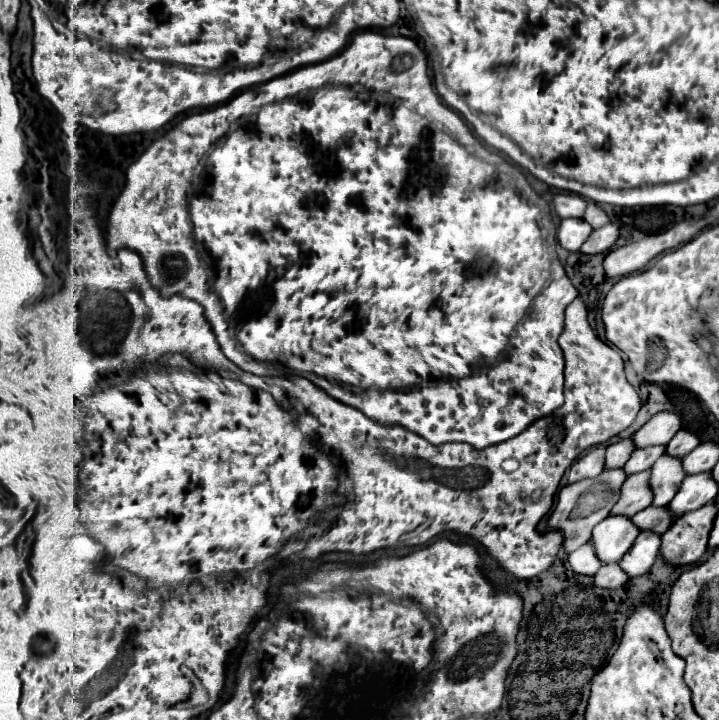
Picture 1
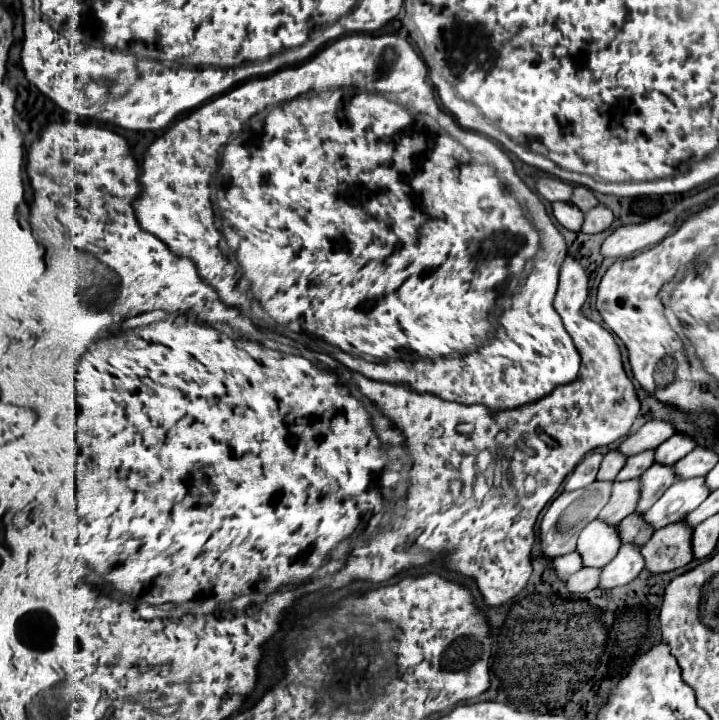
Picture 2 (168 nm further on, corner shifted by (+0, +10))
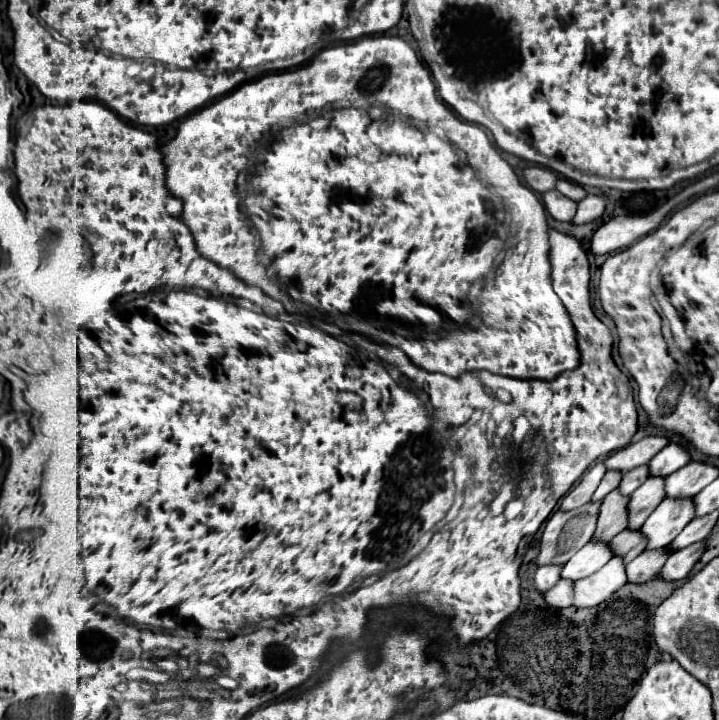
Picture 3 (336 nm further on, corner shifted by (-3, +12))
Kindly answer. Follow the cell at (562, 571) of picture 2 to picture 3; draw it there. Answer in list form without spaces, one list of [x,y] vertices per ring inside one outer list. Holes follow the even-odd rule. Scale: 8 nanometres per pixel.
[[[541,566],[541,568],[537,568],[537,572],[533,576],[535,590],[539,594],[545,594],[559,580],[559,572],[561,572],[561,566]]]

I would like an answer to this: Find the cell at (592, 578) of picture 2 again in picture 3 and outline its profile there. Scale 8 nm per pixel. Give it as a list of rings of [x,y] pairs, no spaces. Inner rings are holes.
[[[559,580],[549,592],[545,592],[543,596],[545,604],[549,608],[555,608],[555,610],[561,610],[561,608],[567,608],[571,606],[573,602],[573,582],[569,580]]]

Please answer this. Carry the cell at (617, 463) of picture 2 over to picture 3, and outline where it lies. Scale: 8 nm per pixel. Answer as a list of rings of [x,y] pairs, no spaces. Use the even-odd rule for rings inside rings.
[[[605,472],[605,476],[603,476],[599,488],[595,490],[591,502],[599,502],[599,500],[603,500],[611,490],[615,490],[615,488],[619,486],[619,482],[621,482],[621,474],[619,474],[619,472]]]

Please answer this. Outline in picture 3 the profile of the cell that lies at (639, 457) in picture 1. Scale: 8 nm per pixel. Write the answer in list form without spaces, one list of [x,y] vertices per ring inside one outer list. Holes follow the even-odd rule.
[[[639,466],[639,468],[631,470],[629,474],[625,472],[623,478],[621,478],[621,484],[619,484],[619,492],[623,496],[631,496],[643,484],[643,480],[647,480],[647,476],[649,476],[649,468],[647,466]]]

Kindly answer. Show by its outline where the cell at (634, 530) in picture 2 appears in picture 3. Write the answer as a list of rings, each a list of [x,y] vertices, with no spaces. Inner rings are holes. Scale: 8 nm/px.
[[[623,530],[621,534],[617,534],[611,542],[609,548],[615,556],[623,558],[623,562],[631,562],[633,558],[637,558],[647,546],[647,540],[643,538],[641,532],[633,532],[633,530]]]

